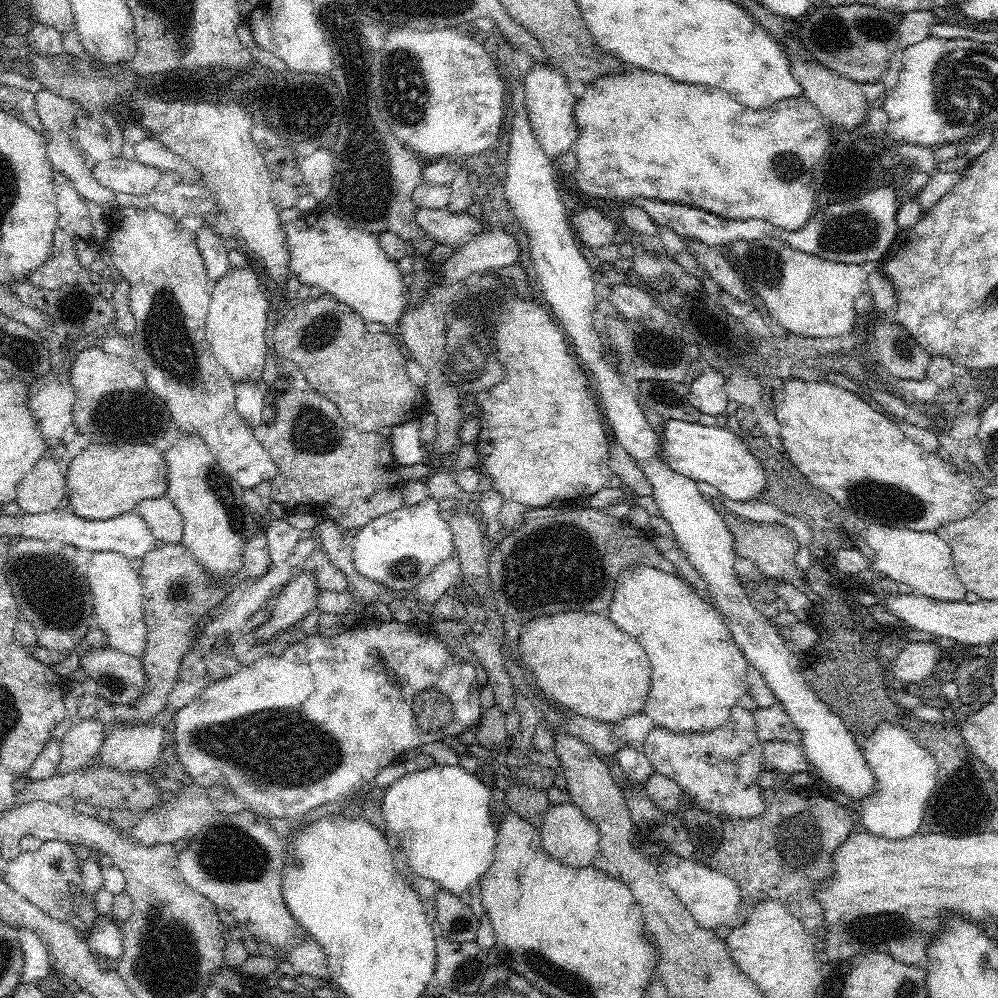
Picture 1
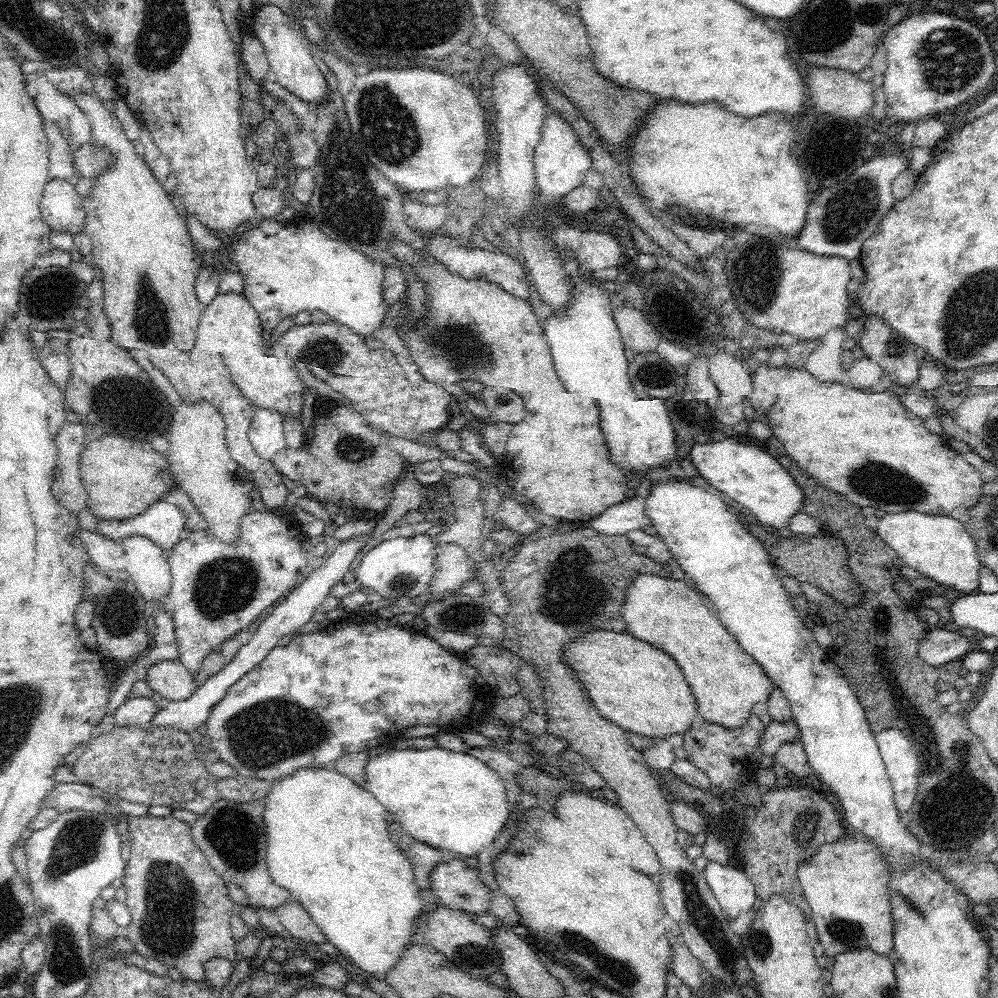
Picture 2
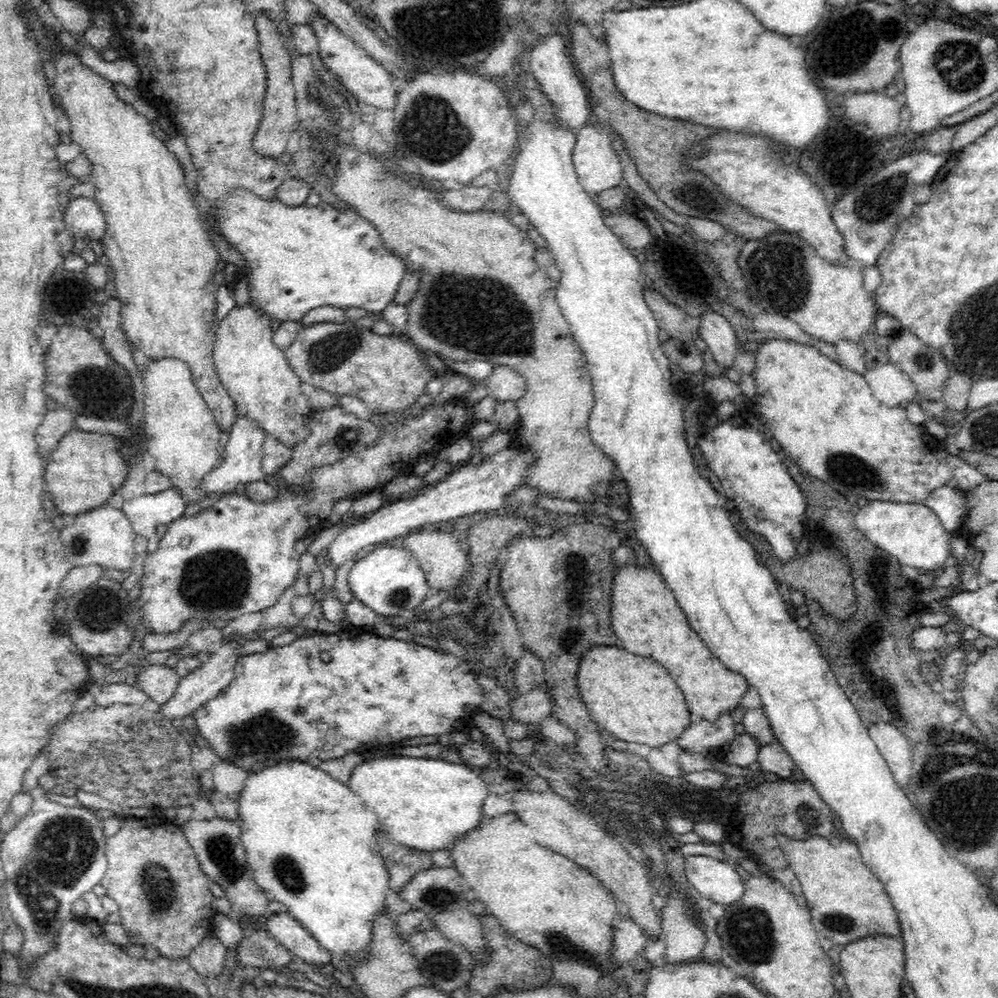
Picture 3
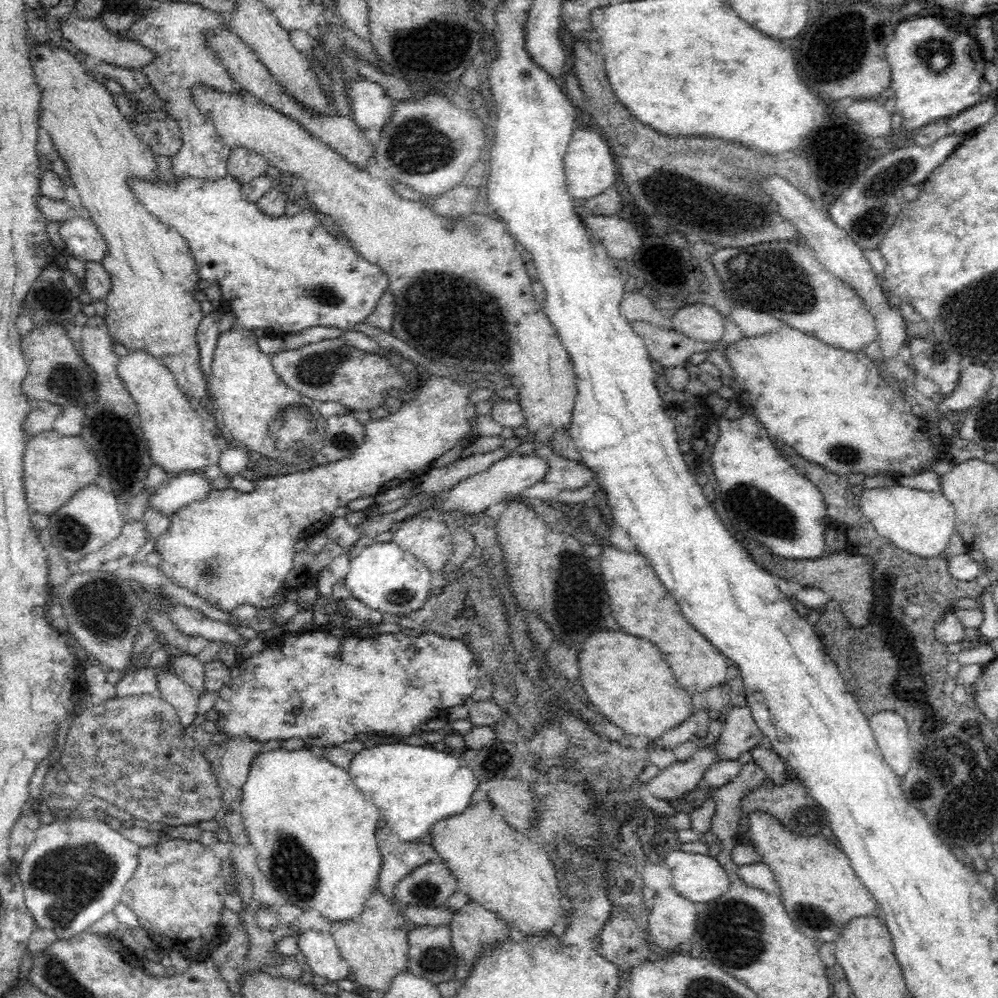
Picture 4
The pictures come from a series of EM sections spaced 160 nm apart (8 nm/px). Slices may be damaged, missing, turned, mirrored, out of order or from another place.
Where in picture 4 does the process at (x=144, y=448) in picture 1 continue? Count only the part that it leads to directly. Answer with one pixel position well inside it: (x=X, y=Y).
(x=55, y=467)

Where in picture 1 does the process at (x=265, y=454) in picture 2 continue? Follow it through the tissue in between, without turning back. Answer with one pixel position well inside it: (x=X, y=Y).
(x=249, y=396)

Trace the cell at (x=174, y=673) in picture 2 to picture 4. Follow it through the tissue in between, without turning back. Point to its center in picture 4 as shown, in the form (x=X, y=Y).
(x=172, y=688)

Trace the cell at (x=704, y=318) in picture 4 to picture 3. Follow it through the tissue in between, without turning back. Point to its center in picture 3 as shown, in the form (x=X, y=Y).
(x=719, y=335)

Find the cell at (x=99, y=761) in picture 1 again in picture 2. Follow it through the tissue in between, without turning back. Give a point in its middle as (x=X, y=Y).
(x=187, y=716)

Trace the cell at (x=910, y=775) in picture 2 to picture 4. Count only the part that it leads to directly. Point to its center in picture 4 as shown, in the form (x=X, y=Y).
(x=891, y=733)

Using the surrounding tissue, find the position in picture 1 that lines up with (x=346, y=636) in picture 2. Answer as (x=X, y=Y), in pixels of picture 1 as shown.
(x=350, y=637)

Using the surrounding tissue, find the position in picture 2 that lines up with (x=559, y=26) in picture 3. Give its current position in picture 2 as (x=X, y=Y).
(x=522, y=23)

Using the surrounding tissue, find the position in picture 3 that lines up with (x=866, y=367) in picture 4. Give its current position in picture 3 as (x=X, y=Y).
(x=860, y=378)

